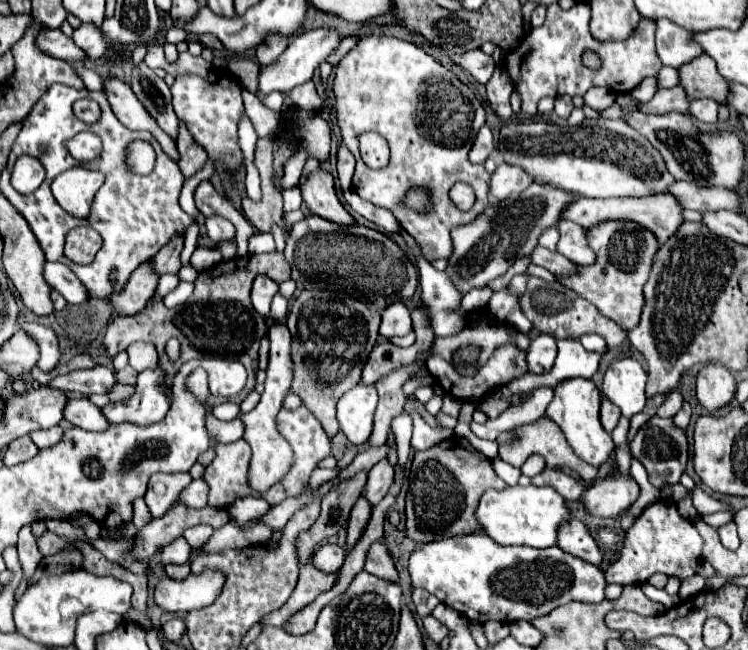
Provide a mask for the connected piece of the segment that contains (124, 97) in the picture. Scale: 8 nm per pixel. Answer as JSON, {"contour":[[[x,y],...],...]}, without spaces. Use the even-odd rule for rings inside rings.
{"contour":[[[108,79],[106,81],[106,97],[112,105],[112,111],[114,115],[118,117],[118,121],[132,129],[132,131],[148,131],[152,133],[160,147],[164,149],[164,153],[172,159],[172,161],[180,161],[180,153],[176,149],[176,141],[166,135],[158,123],[152,119],[152,115],[148,115],[148,111],[144,109],[144,105],[136,99],[136,95],[132,95],[132,89],[128,87],[128,83],[120,81],[120,79]]]}

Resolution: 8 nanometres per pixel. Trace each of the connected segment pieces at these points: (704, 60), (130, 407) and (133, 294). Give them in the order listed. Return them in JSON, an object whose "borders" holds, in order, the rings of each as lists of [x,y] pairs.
{"borders":[[[[700,55],[684,63],[684,67],[678,69],[678,77],[678,85],[686,91],[690,101],[710,97],[722,103],[728,97],[728,81],[716,71],[716,61],[710,55]]],[[[156,365],[144,371],[144,375],[138,375],[138,387],[134,395],[130,395],[124,401],[102,407],[102,413],[110,423],[130,421],[150,425],[164,419],[168,407],[170,401],[166,395],[166,371],[160,365]]],[[[142,263],[128,279],[128,287],[120,295],[108,295],[106,303],[112,305],[118,315],[136,315],[140,313],[158,287],[158,275],[152,271],[150,263]]]]}

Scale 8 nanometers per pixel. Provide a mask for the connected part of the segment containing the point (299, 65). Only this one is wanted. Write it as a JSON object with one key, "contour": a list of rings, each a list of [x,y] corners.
{"contour":[[[312,29],[304,35],[292,37],[288,49],[280,55],[280,59],[276,59],[270,65],[260,65],[258,97],[264,97],[264,95],[272,93],[274,89],[280,89],[280,87],[288,87],[288,91],[292,91],[292,87],[310,81],[316,67],[338,47],[338,43],[340,43],[340,35],[332,29]]]}

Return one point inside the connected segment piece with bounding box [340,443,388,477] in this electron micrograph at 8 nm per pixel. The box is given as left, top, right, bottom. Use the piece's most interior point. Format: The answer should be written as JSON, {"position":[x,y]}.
{"position":[365,460]}

